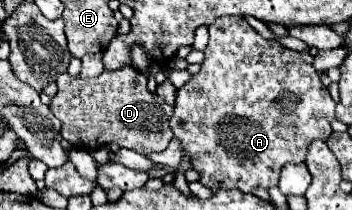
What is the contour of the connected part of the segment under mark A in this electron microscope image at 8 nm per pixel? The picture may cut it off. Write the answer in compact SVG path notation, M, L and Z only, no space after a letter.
M220 16L218 20L214 20L214 24L208 26L208 30L210 30L210 42L204 50L206 58L202 62L202 70L196 76L192 76L192 80L186 86L182 86L178 90L176 104L174 104L174 116L170 120L170 128L172 128L174 136L182 140L184 154L192 158L192 168L200 172L200 184L204 184L208 188L238 188L242 192L252 192L254 188L266 188L268 190L268 188L278 184L278 176L280 176L280 170L282 170L284 164L304 162L308 144L312 140L326 140L332 134L330 122L334 120L334 106L336 104L330 98L328 88L320 82L320 74L312 66L312 56L308 52L296 52L296 50L290 50L290 48L282 46L278 40L262 38L242 16Z

